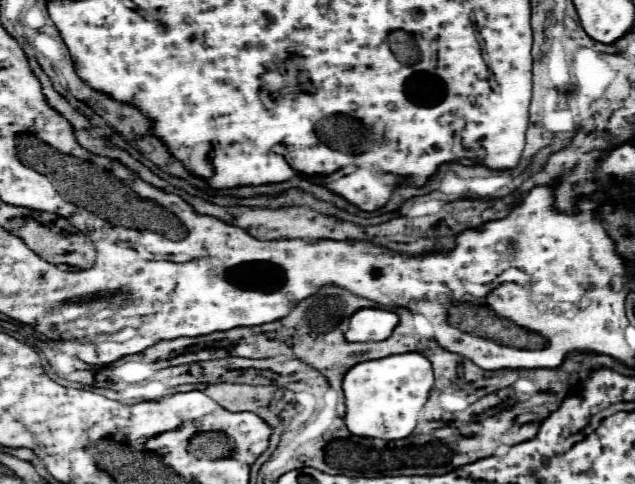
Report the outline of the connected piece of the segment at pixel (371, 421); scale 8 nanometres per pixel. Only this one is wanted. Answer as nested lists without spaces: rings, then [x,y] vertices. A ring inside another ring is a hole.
[[[400,353],[400,355],[390,355],[384,359],[376,361],[366,361],[354,365],[346,377],[344,377],[344,395],[346,395],[346,425],[354,435],[362,437],[380,438],[386,441],[408,437],[418,423],[418,413],[426,405],[432,387],[434,387],[434,369],[432,361],[426,359],[422,353]]]

